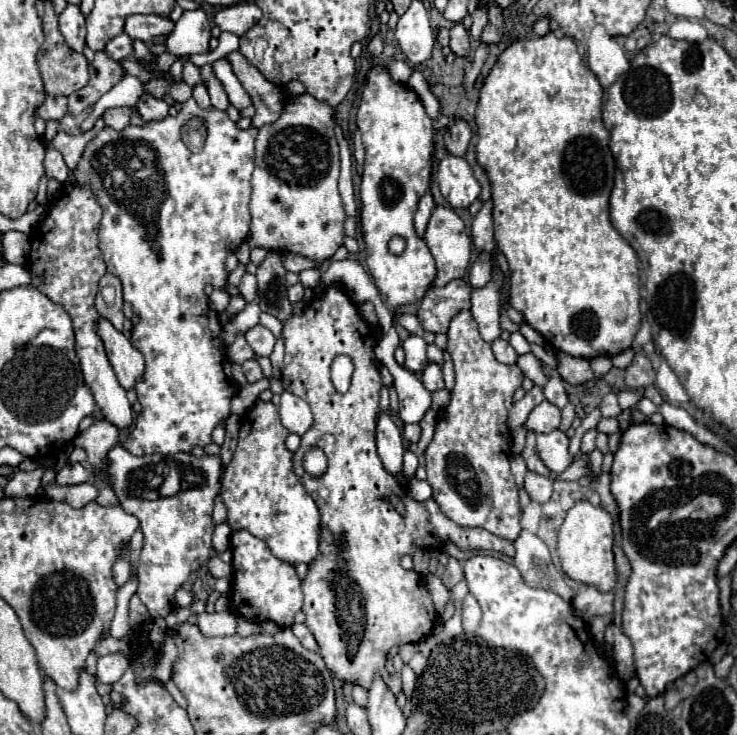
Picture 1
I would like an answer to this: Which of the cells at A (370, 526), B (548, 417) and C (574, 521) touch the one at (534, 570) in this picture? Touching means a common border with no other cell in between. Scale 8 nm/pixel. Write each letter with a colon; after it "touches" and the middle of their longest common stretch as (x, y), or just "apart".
A: touches (514, 550)
B: apart
C: touches (562, 573)

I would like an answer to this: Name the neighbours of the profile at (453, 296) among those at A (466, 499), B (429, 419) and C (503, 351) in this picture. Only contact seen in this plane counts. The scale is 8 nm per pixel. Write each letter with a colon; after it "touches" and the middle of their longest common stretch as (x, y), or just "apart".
A: touches (454, 316)
B: apart
C: apart

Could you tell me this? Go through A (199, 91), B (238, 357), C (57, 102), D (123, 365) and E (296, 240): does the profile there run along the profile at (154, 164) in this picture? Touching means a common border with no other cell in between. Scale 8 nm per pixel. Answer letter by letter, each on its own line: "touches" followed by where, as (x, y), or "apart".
A: touches (200, 106)
B: touches (226, 355)
C: apart
D: touches (143, 360)
E: touches (251, 185)

